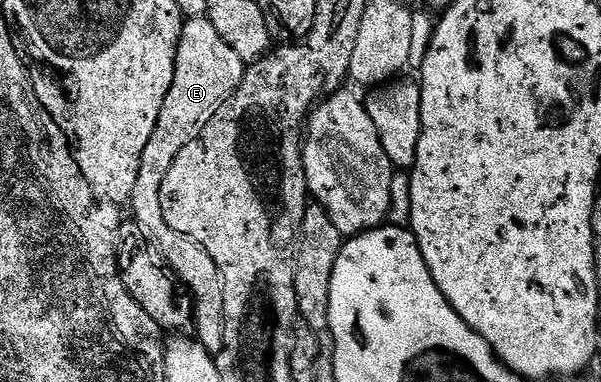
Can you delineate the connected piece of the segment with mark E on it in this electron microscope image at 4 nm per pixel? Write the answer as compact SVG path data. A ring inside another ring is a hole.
M188 16L184 20L175 56L173 83L169 87L169 95L165 95L157 127L153 127L153 135L149 135L149 143L145 143L141 167L137 171L137 183L133 186L129 202L129 208L135 212L133 220L143 232L144 238L189 294L195 315L194 336L205 347L205 351L212 355L219 353L225 343L223 276L221 271L217 271L217 263L213 263L213 255L209 255L209 251L205 251L201 243L179 235L177 231L173 231L173 227L160 220L156 189L161 189L161 183L165 183L165 175L169 175L173 159L177 159L180 151L199 136L207 120L235 94L237 87L243 82L244 68L241 55L237 55L237 51L233 51L233 47L229 47L229 43L225 43L221 35L217 35L217 27L213 27L207 16Z

